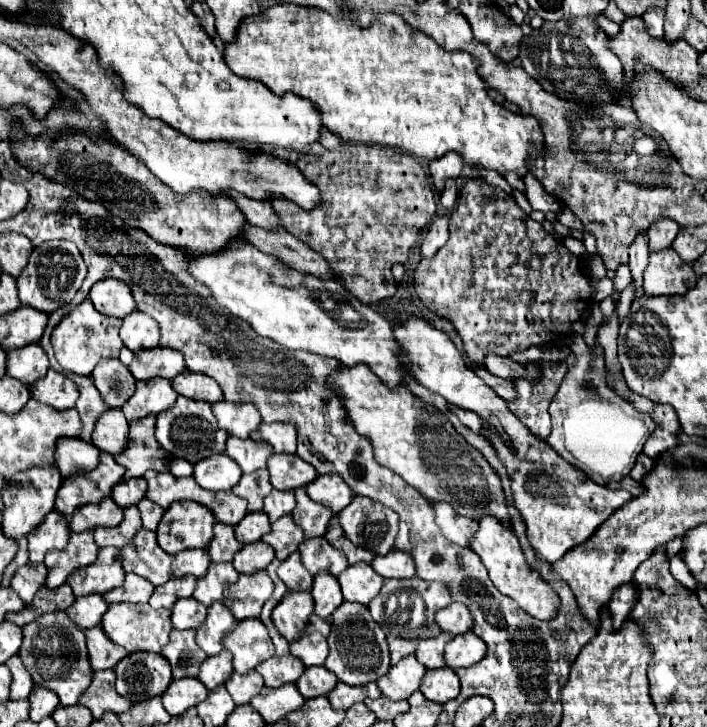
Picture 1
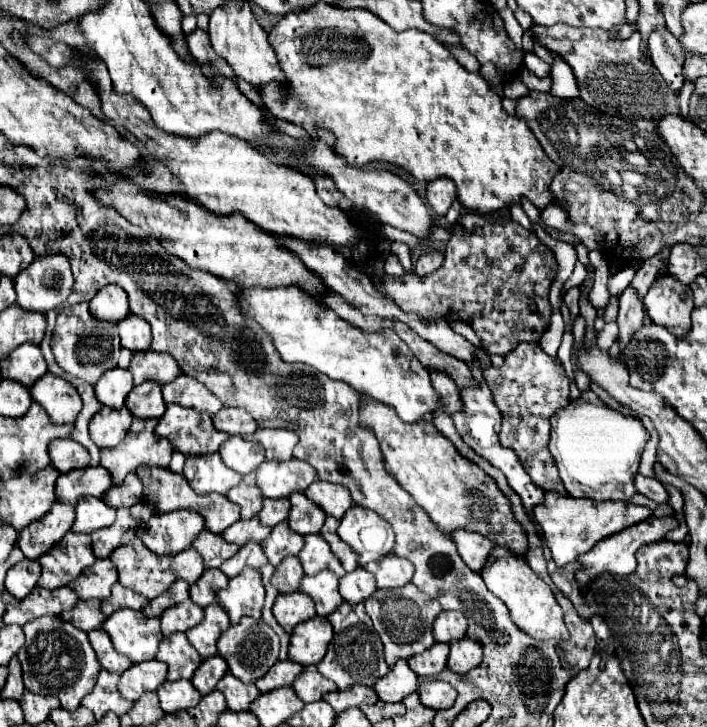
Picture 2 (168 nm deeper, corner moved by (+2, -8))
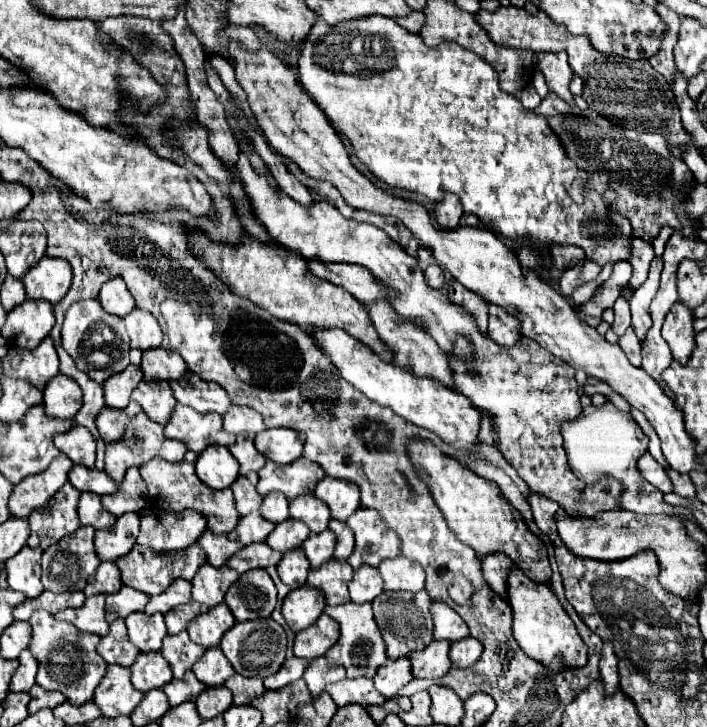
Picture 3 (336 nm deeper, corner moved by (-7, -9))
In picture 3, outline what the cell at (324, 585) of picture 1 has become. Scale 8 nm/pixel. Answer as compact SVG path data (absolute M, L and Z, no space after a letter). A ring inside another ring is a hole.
M330 559L326 565L312 569L308 575L308 585L318 587L326 593L328 605L340 605L350 601L348 581L352 579L354 569L346 561Z

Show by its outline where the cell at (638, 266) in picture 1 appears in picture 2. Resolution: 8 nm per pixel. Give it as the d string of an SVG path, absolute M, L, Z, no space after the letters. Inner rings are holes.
M627 286L623 294L619 296L619 338L621 338L621 350L633 338L633 334L643 326L645 320L645 310L641 298L637 298L637 290Z

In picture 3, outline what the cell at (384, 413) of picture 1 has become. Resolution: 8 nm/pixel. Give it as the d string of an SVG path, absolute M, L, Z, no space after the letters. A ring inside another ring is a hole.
M410 439L408 453L420 469L420 477L430 487L430 493L440 507L448 527L462 543L470 545L476 551L478 559L490 553L506 553L528 579L532 579L534 583L550 585L552 569L548 563L546 545L526 527L522 515L502 497L500 489L494 483L478 477L456 459L442 455L440 449L430 441Z

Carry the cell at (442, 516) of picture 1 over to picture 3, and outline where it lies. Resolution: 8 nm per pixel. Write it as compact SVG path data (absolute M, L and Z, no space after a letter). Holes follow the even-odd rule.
M492 553L492 555L488 555L488 557L482 559L484 579L496 591L496 595L502 597L502 599L506 599L506 601L508 601L506 575L510 575L510 567L514 567L514 563L504 553Z

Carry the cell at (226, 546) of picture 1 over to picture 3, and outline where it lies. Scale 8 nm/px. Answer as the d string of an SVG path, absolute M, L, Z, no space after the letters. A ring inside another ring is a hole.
M210 529L200 535L198 545L204 549L208 563L212 563L214 567L226 565L226 561L242 547L242 543L234 543L226 535L214 535Z

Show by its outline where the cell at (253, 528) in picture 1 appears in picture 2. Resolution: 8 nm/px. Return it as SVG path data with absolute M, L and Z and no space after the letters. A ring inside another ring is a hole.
M251 518L251 520L239 520L233 526L229 526L223 532L223 538L227 542L235 542L239 546L243 546L245 542L263 542L269 536L269 526L263 526L259 522L259 518Z

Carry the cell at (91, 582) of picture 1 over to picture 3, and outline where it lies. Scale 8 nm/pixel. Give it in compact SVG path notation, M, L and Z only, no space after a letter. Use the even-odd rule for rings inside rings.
M100 563L98 571L94 573L94 577L88 579L88 585L84 587L84 595L96 595L96 593L116 593L120 591L122 581L120 581L120 571L114 563Z

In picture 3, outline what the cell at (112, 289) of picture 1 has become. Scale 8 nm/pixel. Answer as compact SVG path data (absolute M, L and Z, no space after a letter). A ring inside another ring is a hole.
M120 277L106 281L100 289L98 299L100 299L104 311L108 311L112 315L118 315L118 317L128 315L136 307L134 297L130 295L130 291L126 289L124 279L120 279Z

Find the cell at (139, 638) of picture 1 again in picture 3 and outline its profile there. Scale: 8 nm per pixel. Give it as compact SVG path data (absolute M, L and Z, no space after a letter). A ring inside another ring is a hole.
M130 613L126 617L126 627L130 641L142 651L158 651L162 647L162 639L166 637L164 615L146 615L146 613Z

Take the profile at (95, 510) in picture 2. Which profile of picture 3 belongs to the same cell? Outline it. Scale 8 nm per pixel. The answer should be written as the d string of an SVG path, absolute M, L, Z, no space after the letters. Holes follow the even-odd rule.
M82 493L78 501L78 515L80 515L80 525L90 525L94 529L106 529L112 527L116 517L110 515L102 503L100 497L94 493Z

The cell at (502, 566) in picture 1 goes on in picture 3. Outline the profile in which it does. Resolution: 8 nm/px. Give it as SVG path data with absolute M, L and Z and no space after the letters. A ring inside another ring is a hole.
M514 567L508 577L508 597L514 615L514 639L530 659L542 663L550 675L562 669L578 669L588 663L588 649L550 587L530 581L520 569Z

